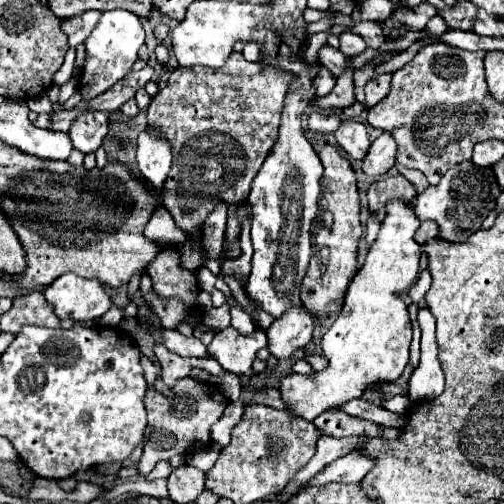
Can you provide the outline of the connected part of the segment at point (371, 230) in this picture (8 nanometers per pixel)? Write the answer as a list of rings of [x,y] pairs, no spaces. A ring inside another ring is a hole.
[[[369,213],[369,221],[367,221],[367,233],[365,233],[367,247],[371,247],[373,239],[377,237],[377,231],[379,231],[379,219],[375,217],[375,213]]]

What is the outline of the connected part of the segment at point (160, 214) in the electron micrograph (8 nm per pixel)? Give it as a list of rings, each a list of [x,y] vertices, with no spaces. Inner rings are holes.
[[[163,205],[157,207],[157,211],[153,213],[151,221],[145,227],[145,235],[153,241],[165,243],[165,245],[173,245],[173,243],[181,243],[185,233],[175,225],[175,221],[171,221],[171,213],[167,213],[167,209]]]

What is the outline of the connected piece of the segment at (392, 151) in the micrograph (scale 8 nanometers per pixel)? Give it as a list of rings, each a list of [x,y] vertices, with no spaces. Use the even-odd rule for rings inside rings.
[[[381,133],[369,147],[367,157],[363,159],[363,171],[365,175],[385,175],[397,159],[397,145],[395,139],[391,137],[391,133]]]

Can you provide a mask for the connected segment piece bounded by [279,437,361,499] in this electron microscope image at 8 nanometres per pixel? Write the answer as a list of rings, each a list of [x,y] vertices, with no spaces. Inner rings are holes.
[[[321,437],[317,441],[317,451],[313,455],[313,459],[293,477],[293,481],[283,489],[283,493],[279,497],[289,497],[291,493],[295,495],[299,485],[303,485],[305,481],[309,481],[313,475],[317,475],[325,465],[329,465],[331,461],[339,459],[341,455],[345,455],[347,451],[353,451],[355,447],[359,447],[361,441],[359,437],[347,437],[347,439],[335,439],[335,437]]]

